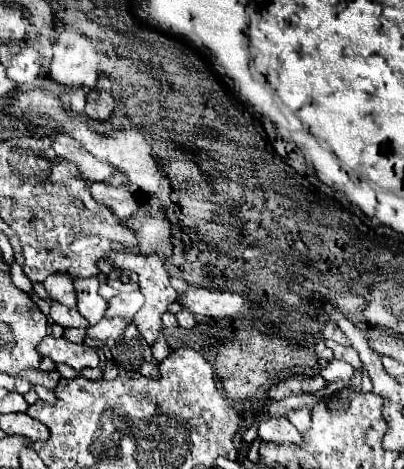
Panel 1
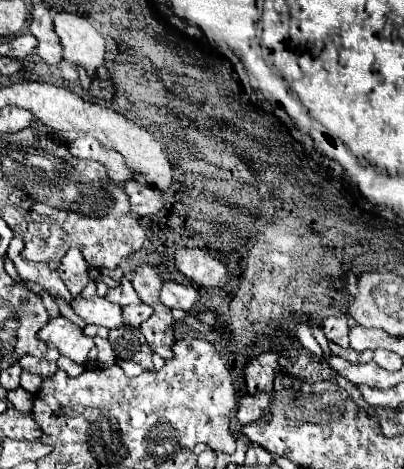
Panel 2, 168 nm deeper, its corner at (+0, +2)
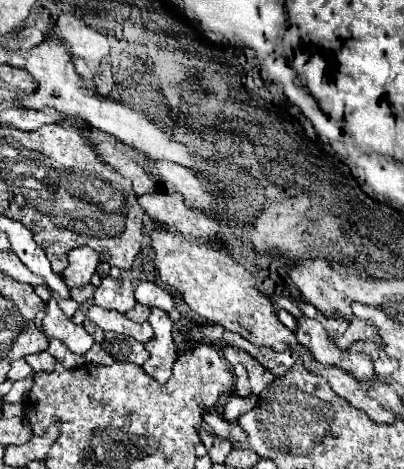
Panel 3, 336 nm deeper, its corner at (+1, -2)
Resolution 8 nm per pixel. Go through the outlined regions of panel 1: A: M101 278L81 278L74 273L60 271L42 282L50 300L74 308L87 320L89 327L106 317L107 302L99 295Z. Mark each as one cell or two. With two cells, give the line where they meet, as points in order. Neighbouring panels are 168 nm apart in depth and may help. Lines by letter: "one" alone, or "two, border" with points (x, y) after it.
A: two, border (76, 277), (73, 280), (76, 291), (76, 308)

